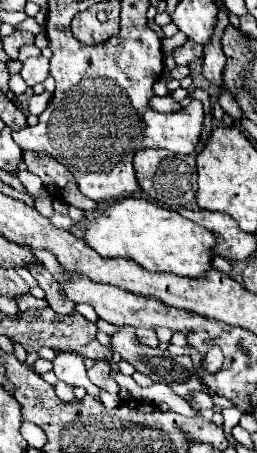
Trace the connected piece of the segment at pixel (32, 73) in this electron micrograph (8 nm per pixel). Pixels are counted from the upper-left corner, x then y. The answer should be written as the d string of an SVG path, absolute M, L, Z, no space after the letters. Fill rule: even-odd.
M43 56L25 60L23 68L21 68L21 76L27 86L35 86L35 84L43 82L49 76L49 60Z

